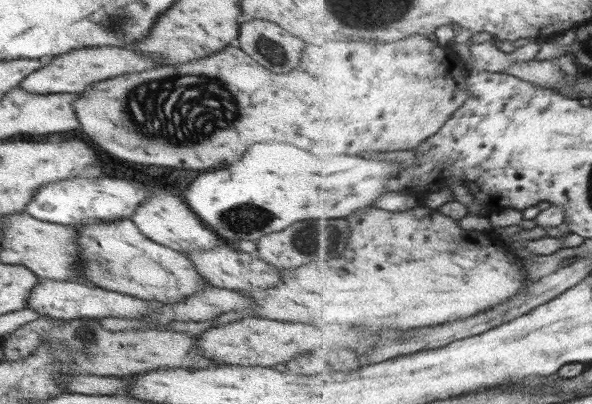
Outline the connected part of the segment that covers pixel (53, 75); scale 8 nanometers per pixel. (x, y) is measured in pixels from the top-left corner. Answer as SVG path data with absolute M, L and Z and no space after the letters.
M111 46L83 47L63 55L55 55L51 61L45 63L45 68L30 73L17 88L38 94L77 93L89 89L100 81L117 77L117 75L145 71L157 65L159 63L155 63L155 59L136 51L129 51L129 49Z

